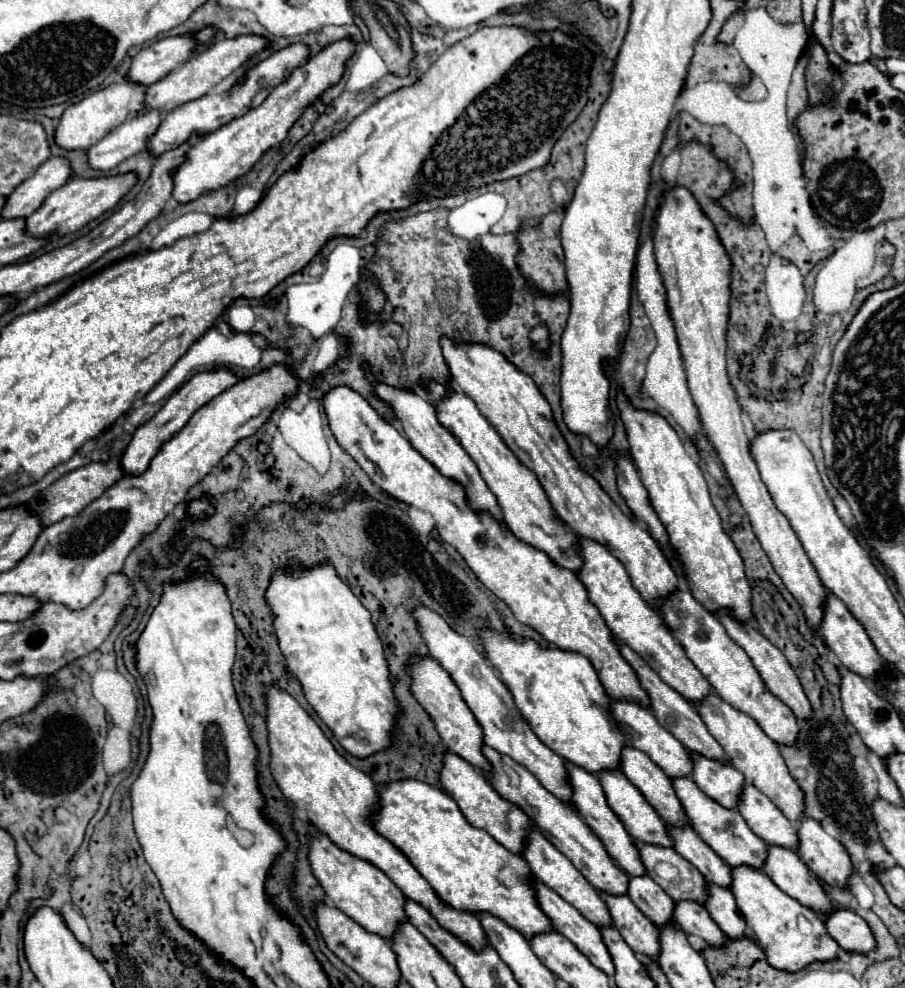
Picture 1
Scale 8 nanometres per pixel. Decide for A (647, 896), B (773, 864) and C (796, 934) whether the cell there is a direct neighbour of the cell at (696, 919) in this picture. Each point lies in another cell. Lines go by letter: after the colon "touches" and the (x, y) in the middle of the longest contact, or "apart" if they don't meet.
A: touches (672, 911)
B: apart
C: apart

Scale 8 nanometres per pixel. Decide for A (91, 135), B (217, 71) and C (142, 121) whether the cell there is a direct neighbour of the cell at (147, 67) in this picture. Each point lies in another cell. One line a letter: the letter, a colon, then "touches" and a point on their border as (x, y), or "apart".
A: touches (134, 83)
B: touches (170, 71)
C: apart

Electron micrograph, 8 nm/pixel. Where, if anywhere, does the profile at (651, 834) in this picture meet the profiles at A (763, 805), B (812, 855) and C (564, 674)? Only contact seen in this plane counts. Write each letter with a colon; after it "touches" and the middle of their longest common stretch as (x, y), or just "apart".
A: apart
B: apart
C: touches (607, 768)

